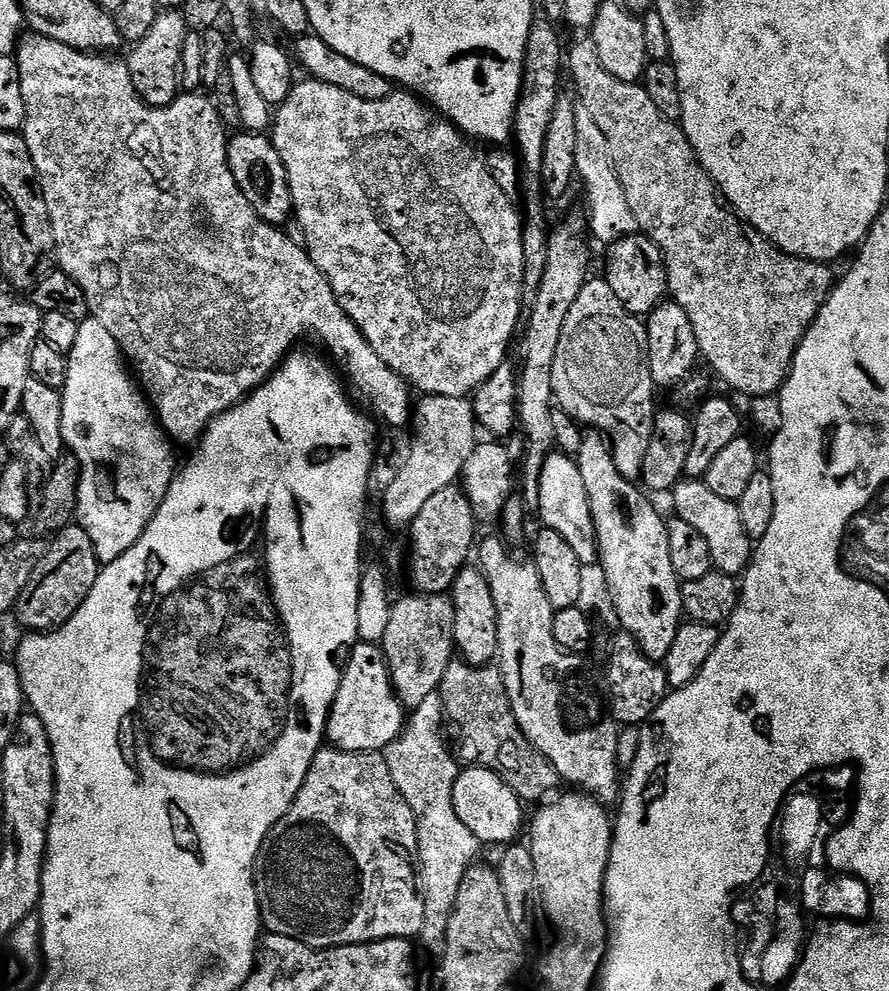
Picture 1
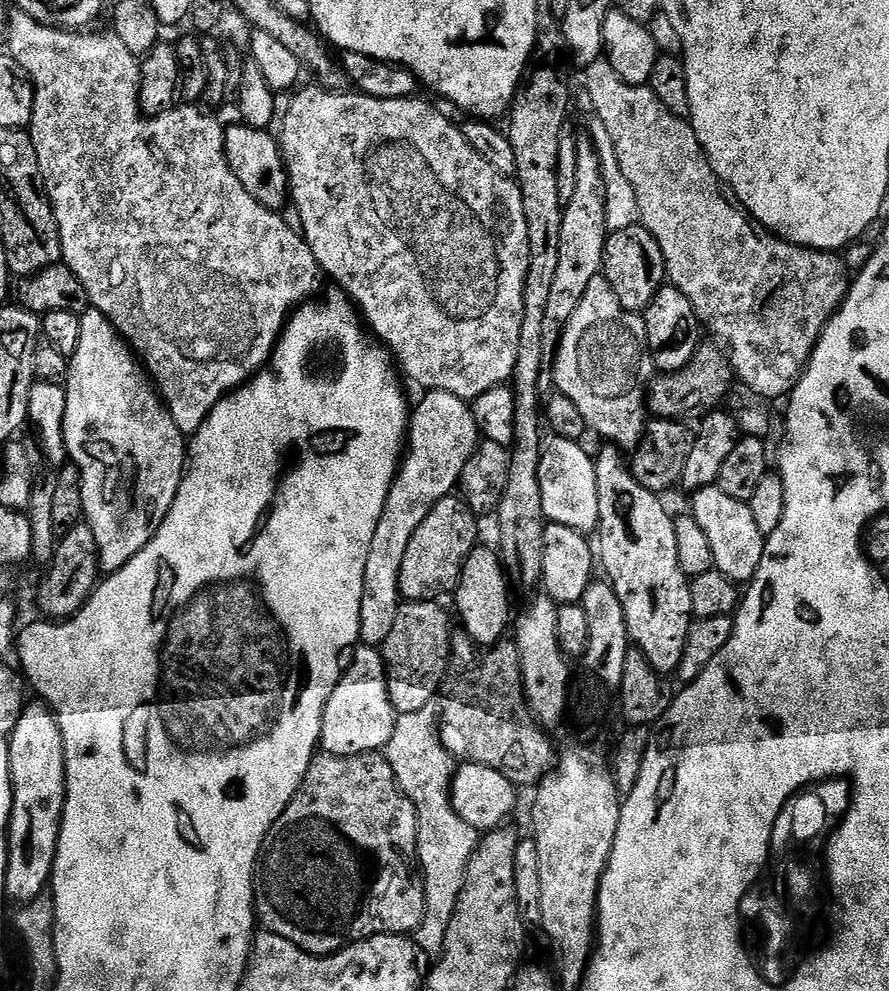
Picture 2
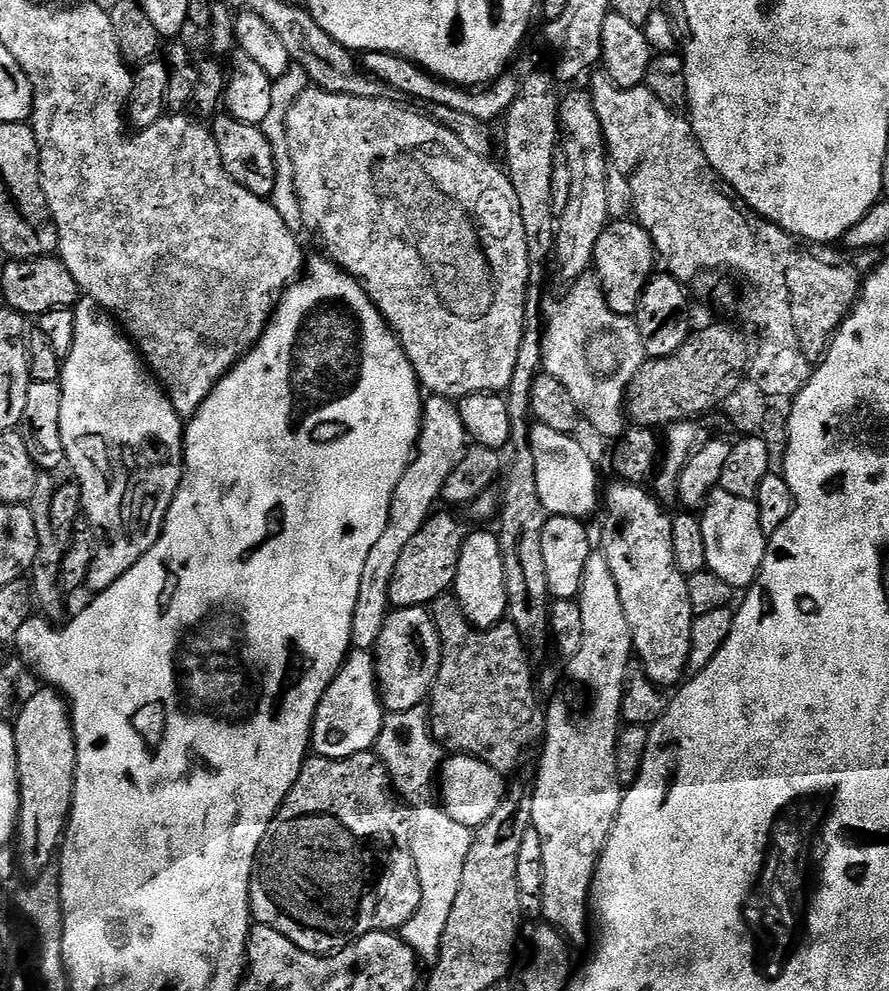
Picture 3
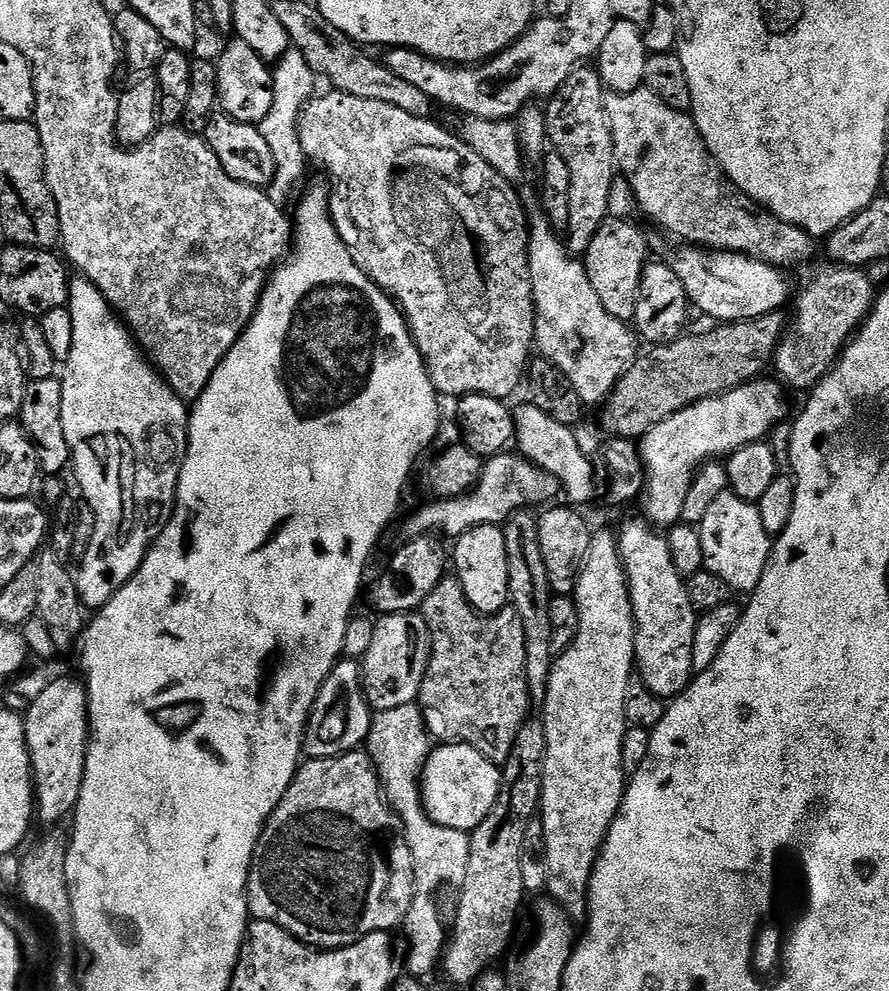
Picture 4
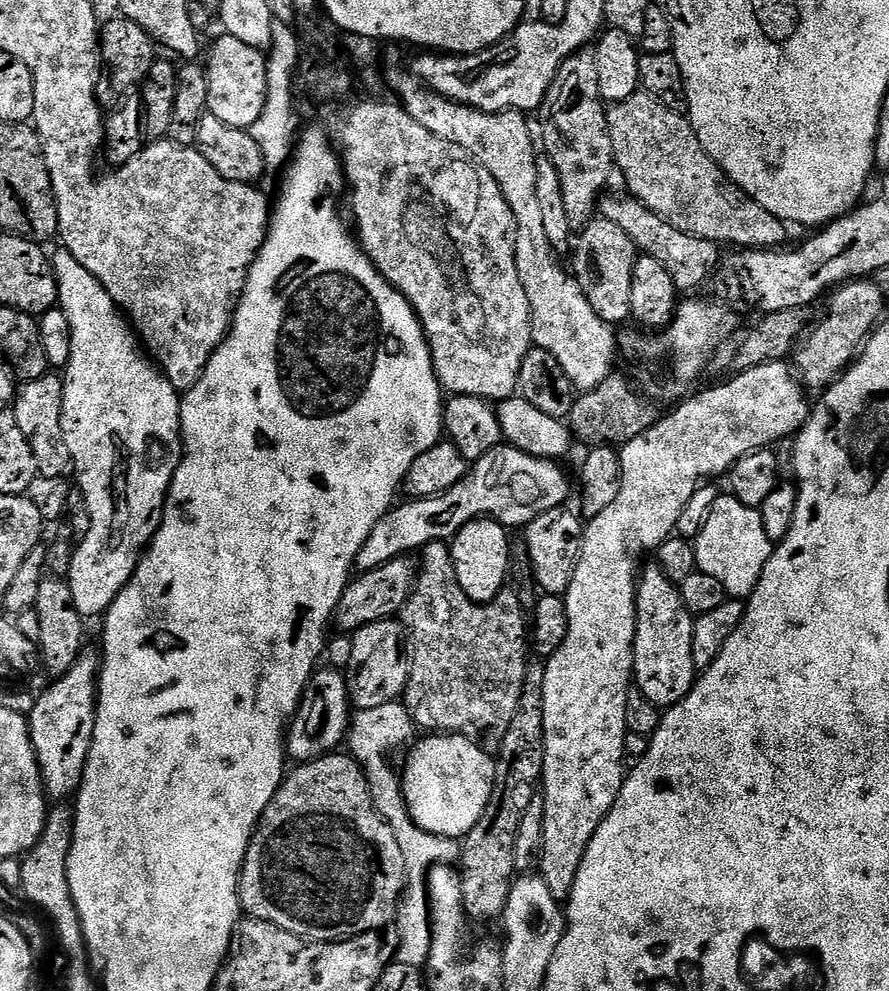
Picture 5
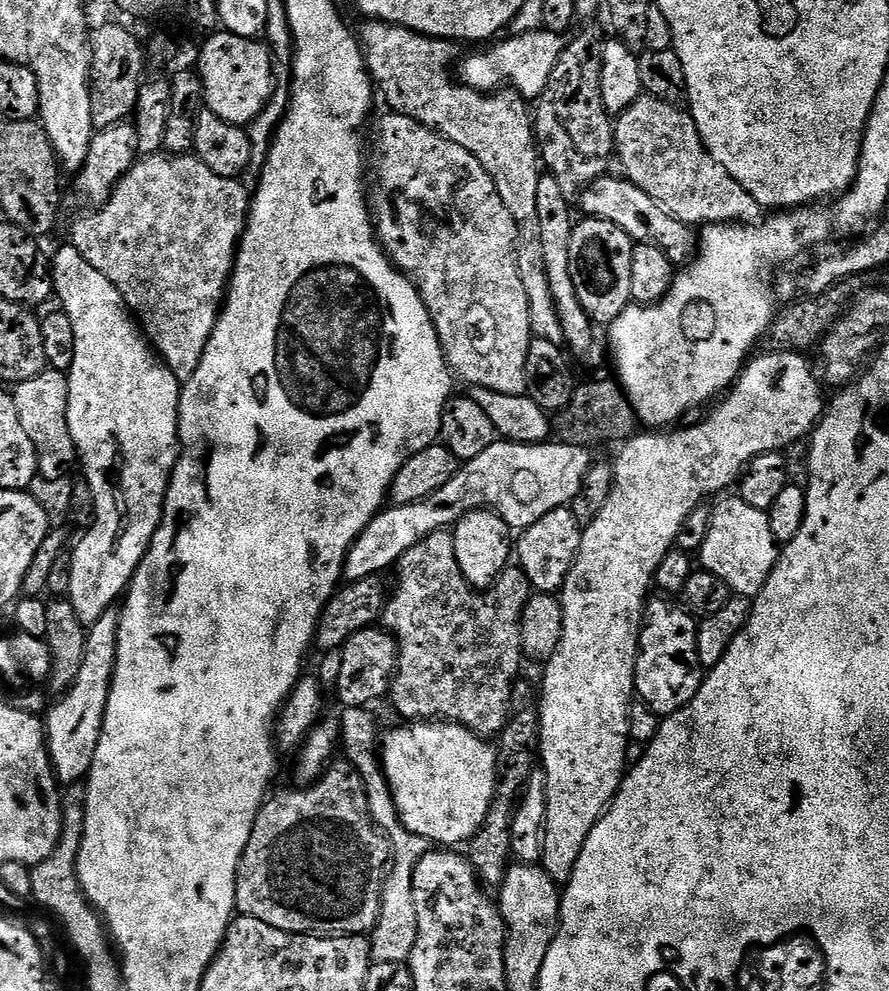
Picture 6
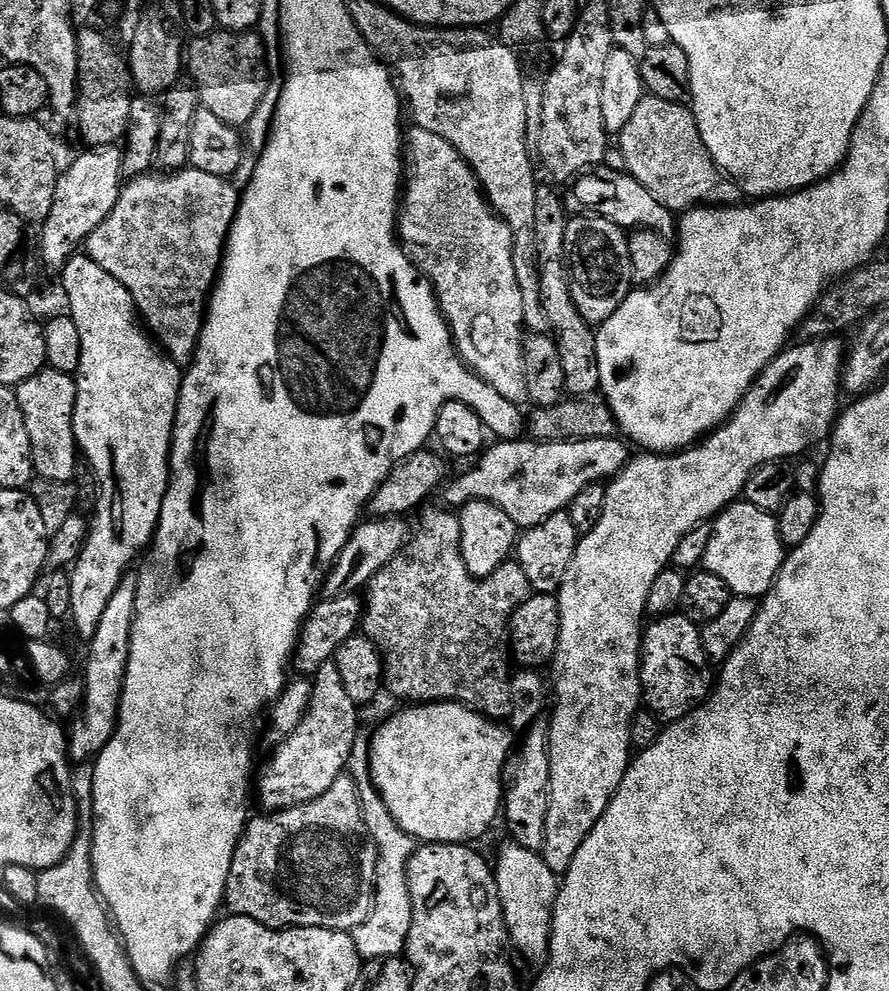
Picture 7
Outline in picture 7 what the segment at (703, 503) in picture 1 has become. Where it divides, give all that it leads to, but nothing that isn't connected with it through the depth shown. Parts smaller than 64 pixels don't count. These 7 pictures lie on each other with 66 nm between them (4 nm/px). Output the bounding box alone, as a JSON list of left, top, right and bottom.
[703,502,786,596]

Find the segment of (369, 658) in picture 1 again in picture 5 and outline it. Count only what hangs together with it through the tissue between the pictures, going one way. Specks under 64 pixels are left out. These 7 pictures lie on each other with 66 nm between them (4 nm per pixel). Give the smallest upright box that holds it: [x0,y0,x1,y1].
[286,666,354,765]

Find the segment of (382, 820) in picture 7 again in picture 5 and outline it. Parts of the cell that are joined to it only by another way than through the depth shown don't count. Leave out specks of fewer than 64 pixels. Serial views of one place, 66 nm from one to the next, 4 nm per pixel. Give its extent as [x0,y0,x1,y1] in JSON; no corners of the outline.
[346,702,462,970]

